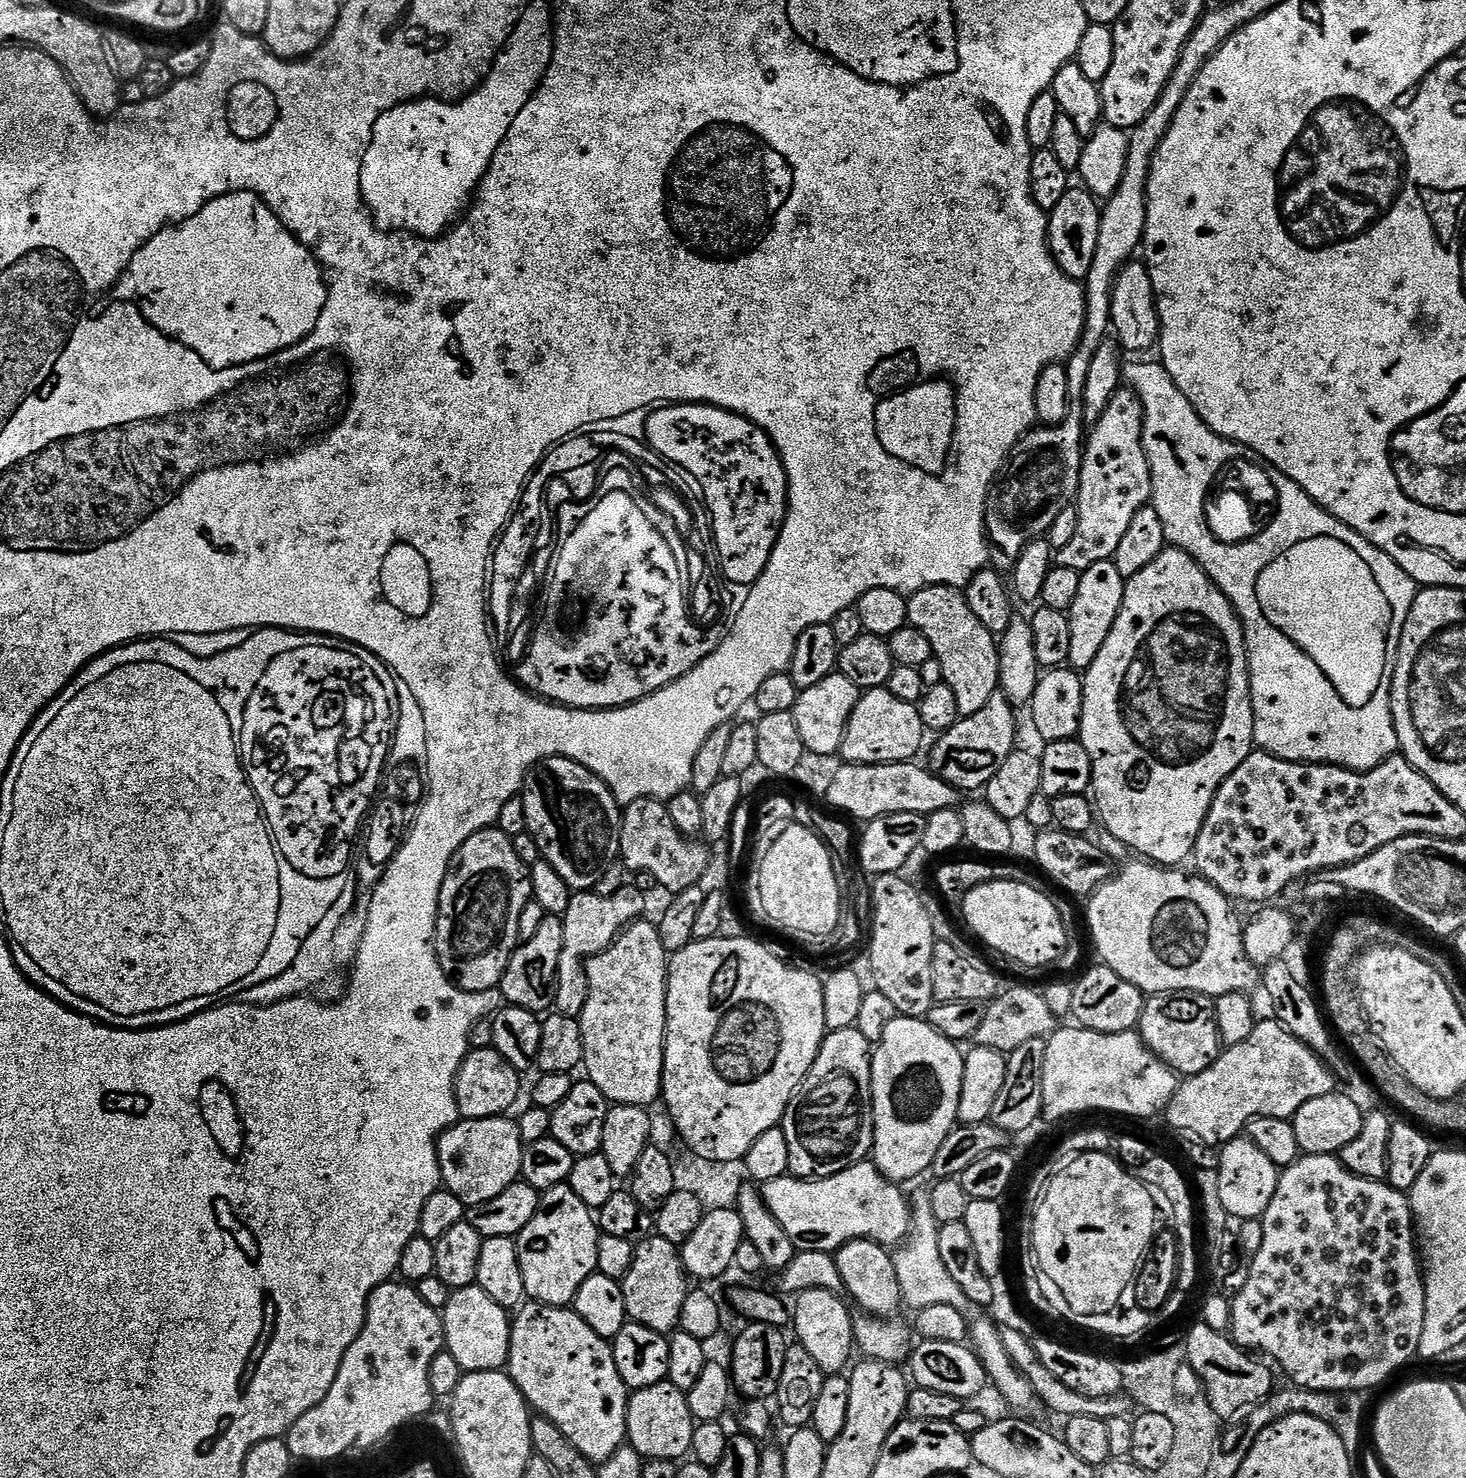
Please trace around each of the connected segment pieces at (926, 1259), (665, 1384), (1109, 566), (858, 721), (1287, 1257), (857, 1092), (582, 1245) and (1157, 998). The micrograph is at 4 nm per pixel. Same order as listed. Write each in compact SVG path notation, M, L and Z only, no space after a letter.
M927 1189L911 1192L909 1205L912 1209L912 1225L909 1236L893 1253L895 1270L898 1275L901 1301L905 1307L917 1312L930 1306L948 1305L959 1313L967 1315L971 1309L966 1294L959 1289L954 1278L947 1273L939 1256L938 1234L940 1233L937 1219L931 1209L929 1191Z
M667 1379L654 1386L637 1388L629 1395L626 1440L644 1460L683 1461L691 1453L696 1426L687 1395Z
M1103 560L1080 573L1078 594L1072 607L1068 609L1070 622L1070 658L1068 664L1076 670L1087 670L1098 658L1098 650L1102 650L1102 642L1106 642L1106 634L1114 626L1114 618L1118 618L1118 610L1122 606L1126 577L1118 574L1118 566L1112 560Z
M887 687L870 688L854 706L854 714L850 714L839 755L844 756L843 759L849 764L902 764L916 758L924 744L924 736L926 737L926 729L917 705L902 702L902 698L894 698L894 694L890 694Z
M1301 1155L1299 1160L1295 1160L1289 1168L1283 1169L1280 1173L1280 1181L1274 1190L1274 1198L1270 1198L1270 1206L1264 1212L1262 1217L1264 1225L1262 1226L1262 1250L1258 1250L1258 1254L1251 1257L1248 1265L1248 1277L1246 1284L1238 1290L1236 1296L1230 1300L1230 1336L1235 1340L1241 1348L1252 1350L1252 1347L1261 1348L1269 1361L1277 1360L1280 1368L1289 1376L1291 1383L1298 1388L1309 1388L1315 1392L1362 1392L1367 1393L1368 1388L1376 1388L1379 1384L1384 1384L1411 1356L1415 1357L1420 1350L1420 1339L1422 1338L1422 1330L1424 1329L1424 1315L1426 1314L1426 1298L1424 1297L1424 1273L1422 1271L1422 1260L1418 1255L1418 1237L1414 1231L1414 1221L1412 1219L1412 1201L1403 1192L1399 1192L1395 1186L1383 1180L1371 1180L1370 1178L1362 1178L1358 1174L1354 1174L1350 1170L1344 1168L1343 1162L1340 1161L1339 1155L1335 1156L1310 1156Z
M859 1027L828 1032L824 1037L822 1046L818 1050L818 1058L814 1058L814 1066L806 1074L806 1078L798 1086L798 1090L792 1095L788 1109L784 1111L782 1127L786 1134L786 1146L790 1146L790 1162L788 1170L791 1175L799 1176L801 1180L814 1180L822 1176L833 1176L842 1170L846 1170L852 1164L858 1164L869 1159L872 1151L872 1139L874 1138L874 1114L872 1113L872 1053L874 1051L873 1041L868 1041L860 1033Z
M559 1184L554 1186L549 1192L543 1193L540 1197L540 1205L534 1214L534 1218L530 1218L530 1222L526 1222L526 1226L520 1231L519 1236L515 1237L516 1249L518 1250L518 1262L522 1266L522 1282L524 1283L524 1295L529 1301L538 1304L548 1304L551 1308L563 1308L571 1305L575 1301L578 1294L578 1286L582 1286L582 1282L586 1282L586 1278L594 1275L598 1266L598 1242L602 1233L598 1227L597 1217L594 1215L593 1209L586 1206L586 1202L582 1202L582 1198L578 1198L578 1194L574 1194L574 1190L569 1184Z
M1158 992L1149 995L1144 1002L1138 1031L1145 1044L1184 1078L1202 1074L1202 1070L1209 1068L1222 1051L1216 1002L1206 994Z

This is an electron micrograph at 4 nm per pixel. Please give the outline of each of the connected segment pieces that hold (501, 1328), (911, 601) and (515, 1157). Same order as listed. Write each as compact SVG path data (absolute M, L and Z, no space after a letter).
M472 1284L469 1288L457 1288L442 1310L444 1348L454 1354L454 1362L467 1374L470 1372L499 1372L508 1363L512 1320L509 1309L498 1306L486 1290Z
M935 584L913 592L907 597L907 601L908 624L922 630L922 634L926 634L926 639L930 641L932 655L942 666L943 684L954 690L961 717L978 714L978 710L982 710L982 706L986 706L986 702L990 702L990 698L997 695L1000 687L1000 649L997 637L990 630L986 630L982 622L978 622L978 617L974 610L970 610L970 602L964 597L963 591L951 588L949 584Z
M507 1115L481 1120L461 1119L443 1133L438 1148L443 1183L460 1201L471 1201L472 1192L480 1200L489 1200L521 1179L520 1131L516 1120Z

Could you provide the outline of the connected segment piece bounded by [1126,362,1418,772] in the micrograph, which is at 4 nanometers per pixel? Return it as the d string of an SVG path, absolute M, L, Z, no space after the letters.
M1163 363L1156 364L1132 364L1127 365L1126 380L1130 383L1131 391L1139 396L1144 407L1144 449L1148 455L1148 465L1152 471L1152 499L1150 506L1158 510L1158 518L1162 518L1162 530L1164 531L1165 541L1173 548L1180 548L1190 558L1194 558L1202 566L1202 570L1212 579L1213 584L1217 584L1226 594L1226 598L1236 607L1236 612L1240 615L1240 621L1244 627L1244 645L1248 651L1248 685L1252 687L1252 709L1254 710L1254 744L1261 752L1268 752L1276 756L1279 760L1289 760L1299 764L1336 764L1339 768L1350 768L1354 772L1368 772L1372 768L1378 767L1383 760L1389 756L1397 755L1398 734L1394 730L1394 718L1390 710L1390 690L1392 689L1392 679L1396 669L1396 659L1398 658L1398 646L1402 638L1402 626L1406 626L1406 618L1410 614L1410 606L1414 602L1418 585L1416 581L1390 558L1382 550L1378 550L1366 538L1362 538L1353 528L1347 526L1340 520L1336 520L1330 513L1324 511L1320 505L1315 504L1312 499L1301 490L1296 483L1286 474L1273 471L1270 476L1270 484L1274 489L1274 496L1280 499L1274 508L1274 515L1268 525L1265 536L1260 536L1256 544L1244 544L1244 548L1219 548L1214 546L1214 537L1208 533L1208 528L1204 524L1204 515L1200 512L1200 504L1204 501L1204 488L1208 488L1208 480L1212 480L1212 472L1228 456L1240 456L1246 454L1248 448L1236 443L1235 440L1227 440L1225 436L1218 435L1190 406L1186 394L1174 386L1174 378L1164 369Z

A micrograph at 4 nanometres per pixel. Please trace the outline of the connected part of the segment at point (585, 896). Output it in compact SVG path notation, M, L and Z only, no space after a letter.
M628 886L621 892L612 892L609 896L599 896L596 890L580 890L573 895L570 906L564 915L564 949L558 962L556 975L555 1011L562 1016L579 1017L586 1006L588 997L588 974L586 961L599 952L605 952L621 931L641 915L644 908L645 893L637 892Z

